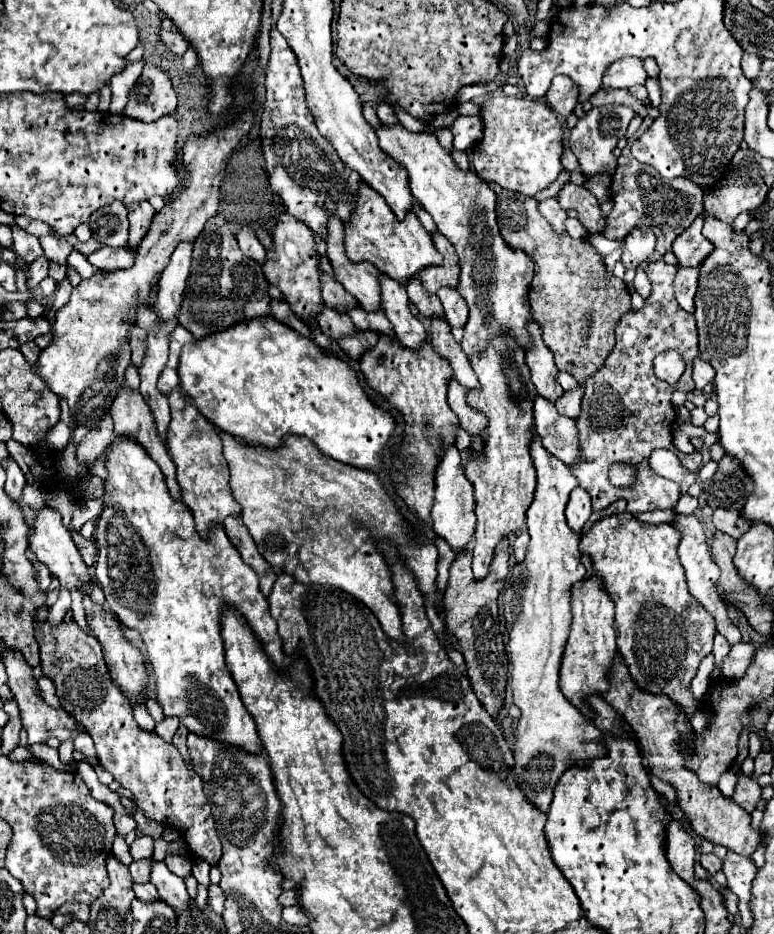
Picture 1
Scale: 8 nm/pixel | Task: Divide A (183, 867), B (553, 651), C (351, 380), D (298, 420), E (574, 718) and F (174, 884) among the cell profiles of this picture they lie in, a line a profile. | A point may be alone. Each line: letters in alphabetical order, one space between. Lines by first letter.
A
B E
C D
F

